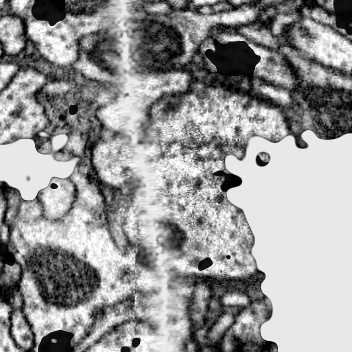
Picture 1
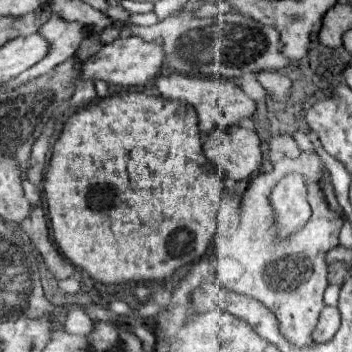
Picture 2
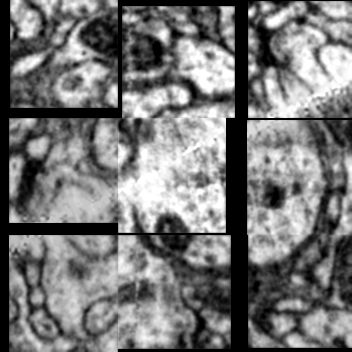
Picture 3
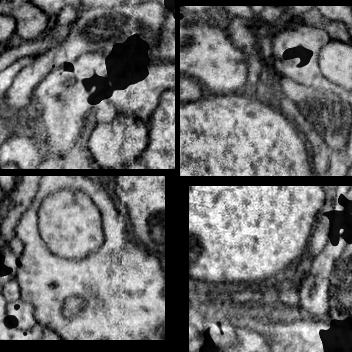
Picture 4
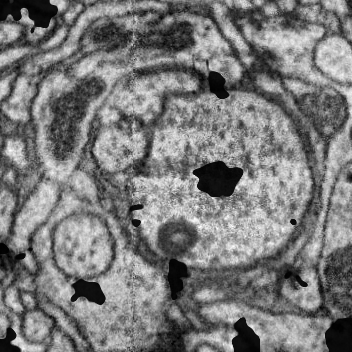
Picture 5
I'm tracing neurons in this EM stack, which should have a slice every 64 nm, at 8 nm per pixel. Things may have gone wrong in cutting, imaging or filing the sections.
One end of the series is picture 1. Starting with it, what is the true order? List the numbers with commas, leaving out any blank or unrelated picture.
1, 2, 3, 4, 5

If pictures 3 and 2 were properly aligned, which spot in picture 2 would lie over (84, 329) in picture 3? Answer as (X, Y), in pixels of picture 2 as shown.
(283, 333)

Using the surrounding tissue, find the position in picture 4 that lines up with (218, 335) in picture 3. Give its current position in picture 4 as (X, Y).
(227, 351)

